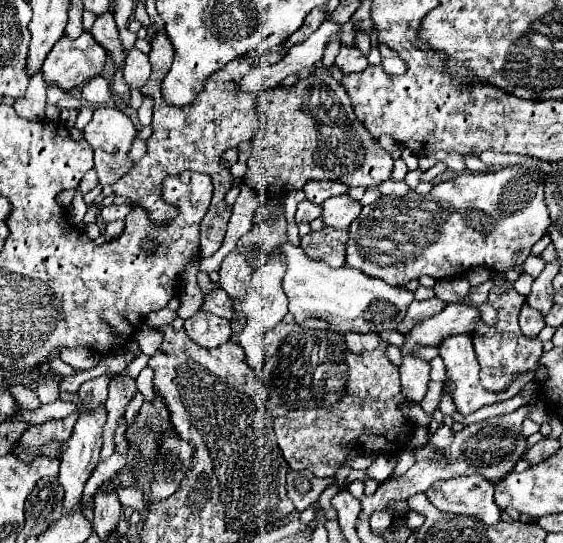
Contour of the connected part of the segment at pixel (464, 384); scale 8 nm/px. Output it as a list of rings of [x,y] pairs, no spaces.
[[[457,334],[455,336],[449,336],[447,340],[441,342],[439,346],[439,356],[443,358],[445,366],[447,366],[447,376],[455,382],[455,390],[453,390],[453,402],[457,406],[457,410],[461,414],[471,414],[475,412],[477,408],[485,406],[485,404],[495,404],[495,402],[503,402],[503,400],[509,400],[513,398],[529,380],[535,380],[535,372],[523,372],[519,374],[511,386],[503,392],[489,392],[489,390],[483,390],[481,382],[479,382],[479,362],[475,354],[472,336],[470,334]]]

